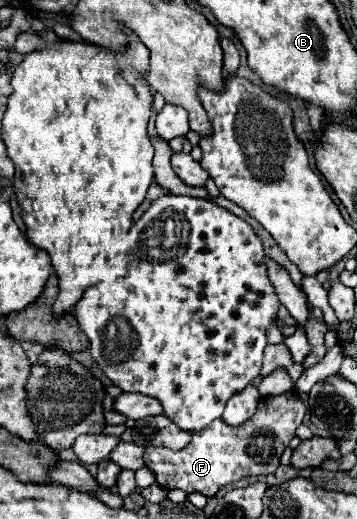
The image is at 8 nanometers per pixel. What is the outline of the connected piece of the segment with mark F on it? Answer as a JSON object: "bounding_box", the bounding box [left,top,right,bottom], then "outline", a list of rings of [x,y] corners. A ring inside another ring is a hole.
{"bounding_box":[145,392,305,496],"outline":[[[285,392],[279,396],[267,396],[261,400],[255,416],[243,426],[229,426],[223,420],[213,420],[209,428],[195,432],[191,442],[179,450],[145,448],[145,466],[155,474],[155,480],[165,490],[181,488],[185,492],[201,492],[203,496],[215,496],[223,486],[249,476],[269,476],[277,470],[279,458],[289,442],[295,438],[297,426],[303,422],[305,404],[297,392]]]}

